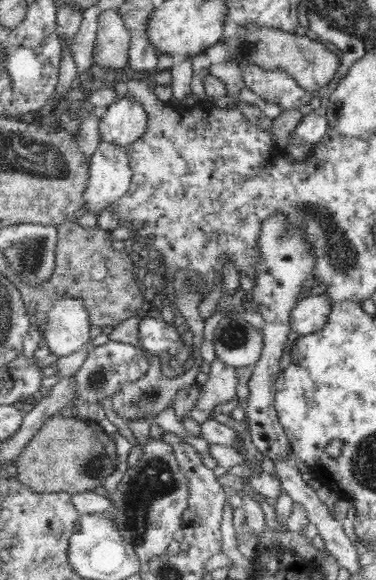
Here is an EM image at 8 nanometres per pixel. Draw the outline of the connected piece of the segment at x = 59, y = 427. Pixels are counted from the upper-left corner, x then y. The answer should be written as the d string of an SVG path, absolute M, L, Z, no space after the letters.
M54 415L47 419L37 433L26 443L22 452L17 457L17 477L22 483L27 484L37 492L59 492L65 491L71 495L93 491L97 487L104 487L107 477L111 477L117 469L117 456L111 457L103 443L99 441L97 428L89 423L73 417L62 417Z

